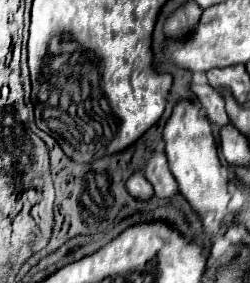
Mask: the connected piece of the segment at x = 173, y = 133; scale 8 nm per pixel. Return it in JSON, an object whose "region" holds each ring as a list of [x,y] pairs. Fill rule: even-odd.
{"region":[[[179,99],[175,103],[175,109],[163,129],[163,141],[169,169],[179,185],[179,191],[187,197],[187,201],[199,215],[203,215],[205,211],[213,211],[215,219],[221,221],[227,215],[227,203],[231,195],[227,191],[227,181],[219,171],[219,159],[209,121],[207,117],[201,117],[201,105],[197,99]]]}

